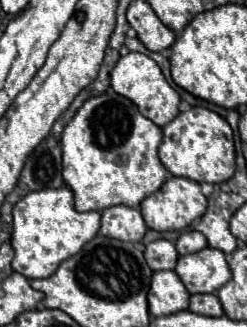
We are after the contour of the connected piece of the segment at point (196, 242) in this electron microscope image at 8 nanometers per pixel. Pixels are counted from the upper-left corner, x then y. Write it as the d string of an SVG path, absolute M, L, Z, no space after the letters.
M196 230L184 232L184 234L178 238L178 242L176 242L176 250L178 250L180 256L184 256L184 254L194 254L194 252L206 248L206 246L208 246L206 236L204 236L202 232L196 232Z

